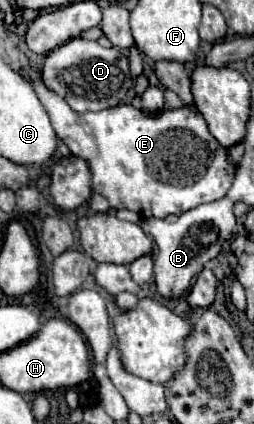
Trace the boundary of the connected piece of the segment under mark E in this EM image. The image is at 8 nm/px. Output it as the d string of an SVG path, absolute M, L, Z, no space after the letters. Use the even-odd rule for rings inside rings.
M22 69L22 77L30 83L50 115L52 127L56 129L58 137L68 145L68 149L84 159L92 173L92 191L106 197L114 209L130 209L136 211L142 219L158 217L164 219L168 215L182 215L202 203L210 203L222 199L232 181L234 181L234 165L228 161L226 149L210 135L208 125L204 123L202 115L192 113L188 107L160 111L156 115L146 115L144 111L124 103L116 107L108 107L102 111L86 111L76 113L70 109L66 99L56 95L42 79L42 73L36 69Z

